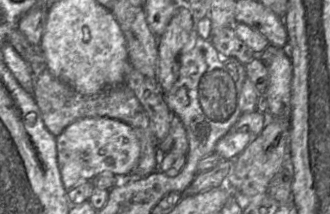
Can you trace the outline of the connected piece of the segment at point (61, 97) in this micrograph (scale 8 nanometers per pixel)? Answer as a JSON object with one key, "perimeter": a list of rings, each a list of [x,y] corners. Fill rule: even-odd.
{"perimeter":[[[39,46],[30,63],[33,96],[41,111],[43,122],[48,131],[57,137],[72,122],[86,117],[109,117],[121,120],[130,125],[136,132],[141,146],[138,162],[132,172],[122,177],[142,178],[158,170],[160,161],[159,143],[150,129],[149,117],[140,101],[126,83],[109,87],[95,95],[83,95],[65,82],[57,79],[49,70],[46,59]]]}

